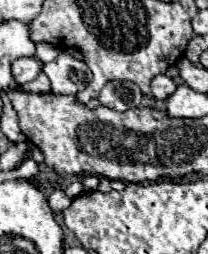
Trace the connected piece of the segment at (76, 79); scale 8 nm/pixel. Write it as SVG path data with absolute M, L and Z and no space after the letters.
M60 54L54 62L44 64L42 70L50 78L54 94L76 94L92 80L90 68L68 54Z

